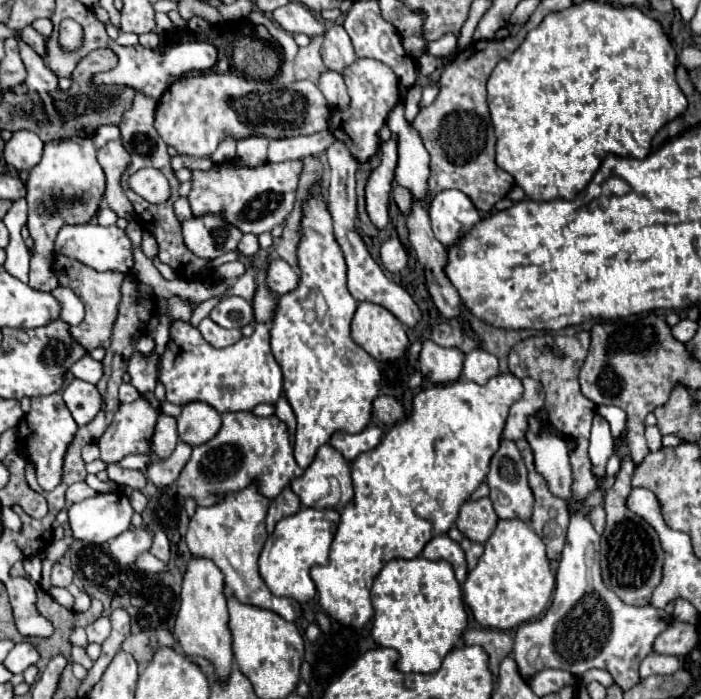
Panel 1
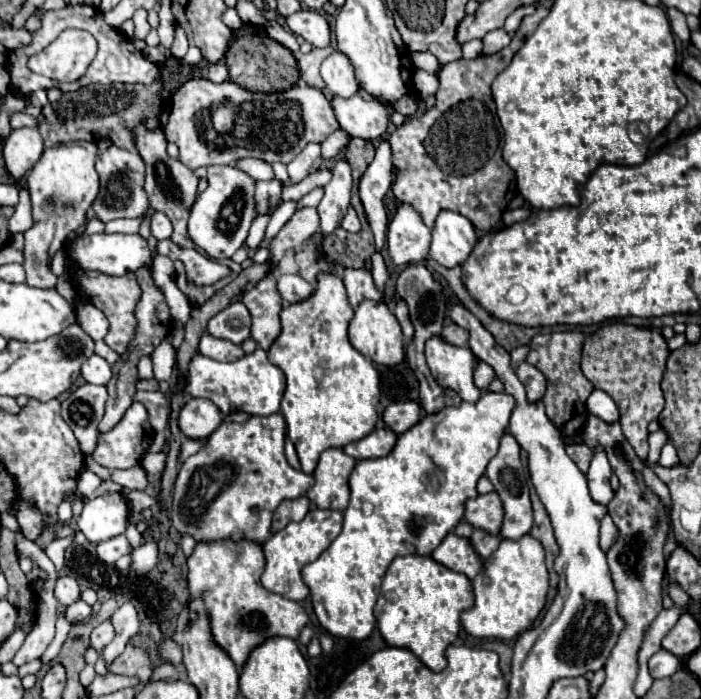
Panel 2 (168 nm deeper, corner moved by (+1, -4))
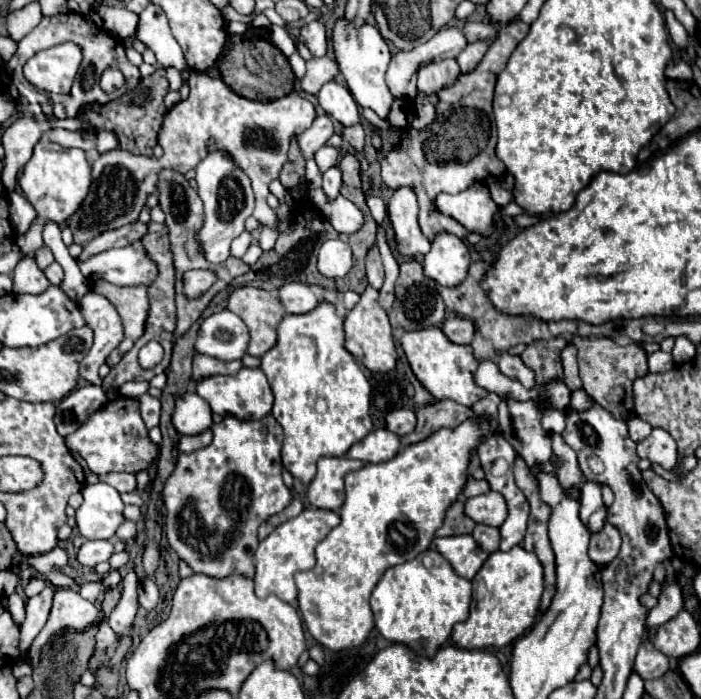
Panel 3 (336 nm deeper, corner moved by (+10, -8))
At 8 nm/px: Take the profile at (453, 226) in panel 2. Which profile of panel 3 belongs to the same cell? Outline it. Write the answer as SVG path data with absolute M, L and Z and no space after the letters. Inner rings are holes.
M441 233L431 241L431 251L425 255L423 269L425 275L439 285L455 287L465 279L469 263L469 247L457 235Z

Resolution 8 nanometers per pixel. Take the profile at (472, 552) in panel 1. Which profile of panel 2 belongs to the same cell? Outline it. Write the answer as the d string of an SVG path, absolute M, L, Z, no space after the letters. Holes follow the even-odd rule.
M476 529L474 535L470 537L470 541L472 541L474 549L480 553L480 557L488 559L498 549L502 539L500 539L500 535L490 535L490 533L482 531L482 529Z

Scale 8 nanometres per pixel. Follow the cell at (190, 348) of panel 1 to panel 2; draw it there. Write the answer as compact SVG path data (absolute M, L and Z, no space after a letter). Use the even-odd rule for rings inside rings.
M260 347L252 355L244 355L234 363L220 363L198 353L188 367L188 375L190 383L186 383L186 395L214 401L224 415L244 411L248 415L266 417L280 411L280 401L284 395L284 375L268 361L266 351Z

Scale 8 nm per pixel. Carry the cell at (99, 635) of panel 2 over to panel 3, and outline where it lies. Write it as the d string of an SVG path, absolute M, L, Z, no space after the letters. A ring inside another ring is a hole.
M101 621L101 623L99 623L99 631L97 631L97 635L95 635L95 641L97 641L97 649L99 649L99 651L103 651L103 649L111 647L113 643L117 643L117 637L115 637L113 629L107 625L107 621Z

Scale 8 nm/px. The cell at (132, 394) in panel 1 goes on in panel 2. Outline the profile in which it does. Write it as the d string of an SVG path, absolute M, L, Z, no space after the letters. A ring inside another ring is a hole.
M138 391L134 401L144 404L150 424L155 431L162 431L166 428L170 409L164 394L159 391Z

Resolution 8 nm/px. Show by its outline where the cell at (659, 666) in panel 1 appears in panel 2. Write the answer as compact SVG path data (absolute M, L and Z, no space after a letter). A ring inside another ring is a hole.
M660 649L658 653L654 653L650 657L650 663L648 665L650 665L650 675L654 679L662 679L662 677L670 677L678 669L680 659L676 655L672 655L670 651Z

